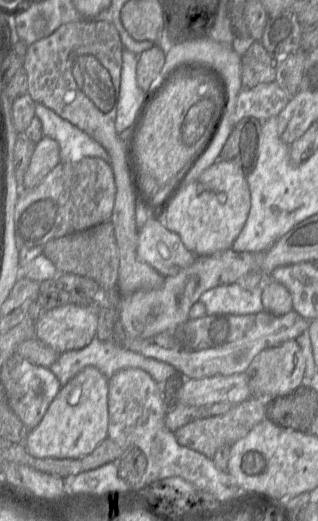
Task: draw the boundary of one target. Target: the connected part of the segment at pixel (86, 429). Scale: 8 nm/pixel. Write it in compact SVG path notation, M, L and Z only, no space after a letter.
M87 366L62 386L40 424L29 431L24 445L36 458L81 458L108 438L108 423L108 379L96 367Z

